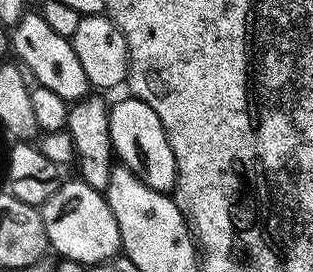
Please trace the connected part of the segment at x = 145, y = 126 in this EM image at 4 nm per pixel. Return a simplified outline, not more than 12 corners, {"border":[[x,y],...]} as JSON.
{"border":[[126,95],[109,110],[116,159],[172,193],[177,163],[163,122]]}

